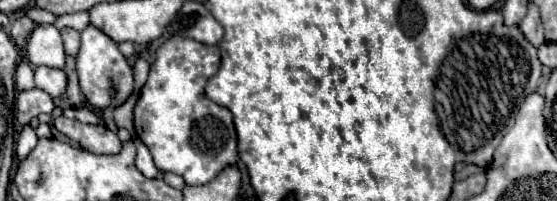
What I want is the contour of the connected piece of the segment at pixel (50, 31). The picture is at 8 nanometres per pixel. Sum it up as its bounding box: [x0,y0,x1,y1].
[27,23,65,67]

